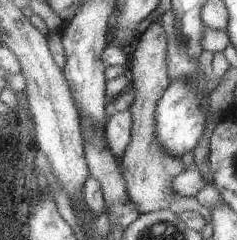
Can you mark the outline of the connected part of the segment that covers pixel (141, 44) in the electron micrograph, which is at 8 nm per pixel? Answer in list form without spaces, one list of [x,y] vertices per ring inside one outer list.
[[[153,22],[135,42],[133,49],[128,63],[131,76],[133,76],[130,85],[135,91],[135,100],[130,109],[131,142],[123,152],[123,160],[120,164],[127,184],[127,194],[131,202],[135,202],[141,215],[159,210],[194,211],[201,214],[205,222],[209,224],[212,222],[211,209],[199,204],[195,197],[181,197],[173,192],[173,176],[184,172],[185,166],[180,158],[163,152],[155,134],[155,106],[167,86],[171,85],[171,78],[167,76],[167,34],[163,32],[161,23]]]

